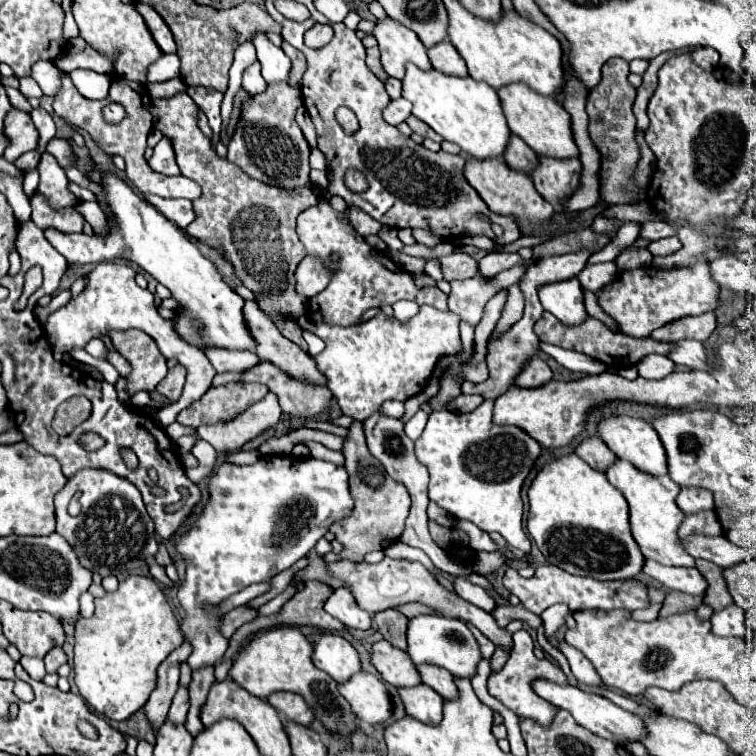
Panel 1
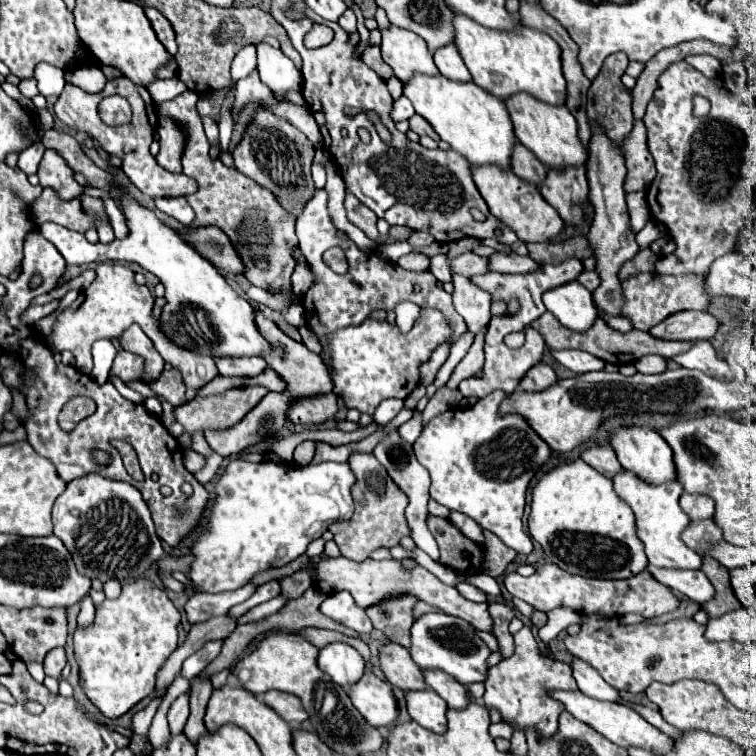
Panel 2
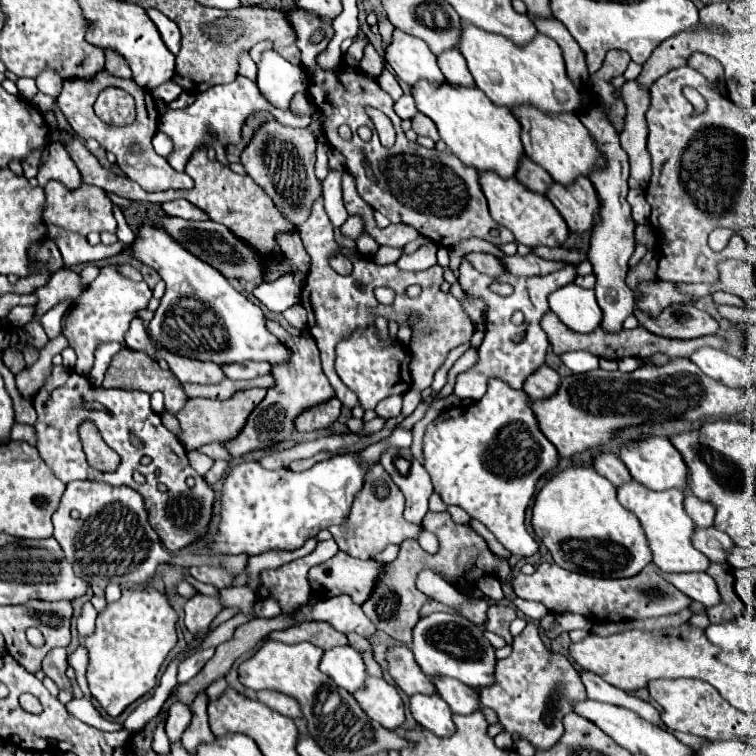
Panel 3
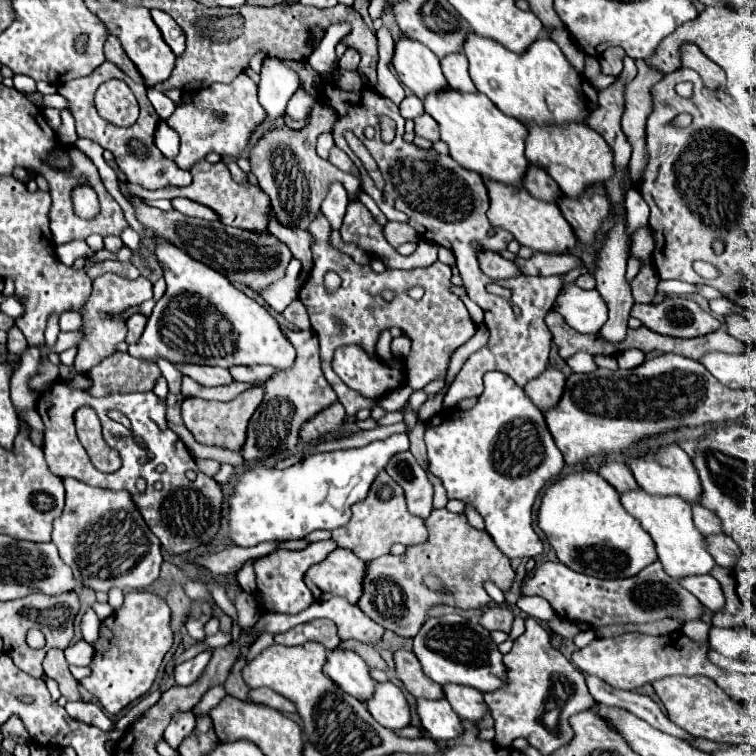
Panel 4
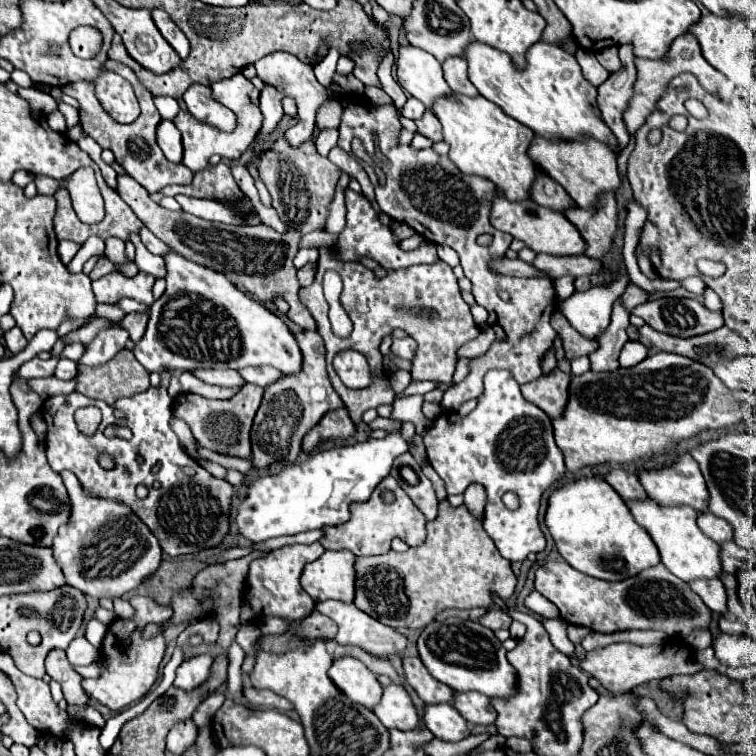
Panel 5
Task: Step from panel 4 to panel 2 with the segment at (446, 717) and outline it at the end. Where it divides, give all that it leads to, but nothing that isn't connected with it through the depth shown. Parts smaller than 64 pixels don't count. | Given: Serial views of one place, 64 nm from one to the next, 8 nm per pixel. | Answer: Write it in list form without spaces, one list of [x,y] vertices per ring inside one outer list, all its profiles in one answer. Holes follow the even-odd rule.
[[[432,690],[406,692],[406,704],[408,704],[408,714],[420,726],[424,726],[436,734],[446,732],[448,704],[436,692],[432,692]]]

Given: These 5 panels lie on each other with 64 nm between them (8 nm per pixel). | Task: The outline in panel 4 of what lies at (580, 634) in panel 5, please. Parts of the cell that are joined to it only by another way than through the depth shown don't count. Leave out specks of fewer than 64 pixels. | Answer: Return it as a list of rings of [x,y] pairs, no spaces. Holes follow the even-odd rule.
[[[558,616],[548,621],[548,627],[552,632],[571,640],[580,632],[580,629],[576,625],[569,620],[562,620],[562,618]]]

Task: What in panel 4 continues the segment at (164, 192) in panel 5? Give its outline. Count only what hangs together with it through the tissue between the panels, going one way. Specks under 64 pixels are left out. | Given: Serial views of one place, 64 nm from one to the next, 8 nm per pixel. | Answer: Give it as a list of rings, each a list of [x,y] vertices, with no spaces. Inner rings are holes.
[[[202,160],[190,172],[192,172],[192,184],[186,186],[186,188],[172,188],[172,186],[168,186],[168,188],[160,188],[156,192],[150,192],[150,190],[144,190],[140,186],[130,184],[130,192],[136,192],[136,196],[150,201],[158,199],[172,200],[176,196],[184,196],[184,198],[190,198],[190,200],[200,202],[204,206],[210,206],[220,216],[220,220],[224,224],[228,224],[228,226],[236,226],[236,228],[244,228],[244,230],[258,230],[258,232],[266,230],[270,198],[260,188],[256,188],[254,184],[248,184],[248,186],[236,184],[232,180],[232,176],[230,176],[228,166],[222,164],[222,162],[208,164],[206,160]]]

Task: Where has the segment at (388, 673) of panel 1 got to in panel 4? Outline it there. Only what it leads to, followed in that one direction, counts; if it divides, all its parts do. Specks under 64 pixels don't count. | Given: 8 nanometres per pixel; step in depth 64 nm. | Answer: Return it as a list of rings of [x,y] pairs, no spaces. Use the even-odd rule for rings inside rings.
[[[398,650],[394,652],[394,662],[396,662],[396,674],[404,682],[410,694],[414,694],[416,698],[428,698],[428,700],[444,698],[444,688],[434,680],[428,680],[428,676],[424,676],[424,670],[420,668],[414,652]]]

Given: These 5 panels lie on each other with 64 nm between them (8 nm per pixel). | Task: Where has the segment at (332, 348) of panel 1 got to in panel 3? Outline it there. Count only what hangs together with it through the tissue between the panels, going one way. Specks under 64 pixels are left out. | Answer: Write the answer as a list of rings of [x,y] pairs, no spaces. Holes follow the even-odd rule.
[[[376,328],[356,330],[348,340],[342,340],[336,346],[336,372],[340,380],[358,396],[364,410],[376,408],[376,404],[390,394],[404,394],[410,388],[410,356],[396,344],[396,338],[390,338],[388,344],[380,342]]]

